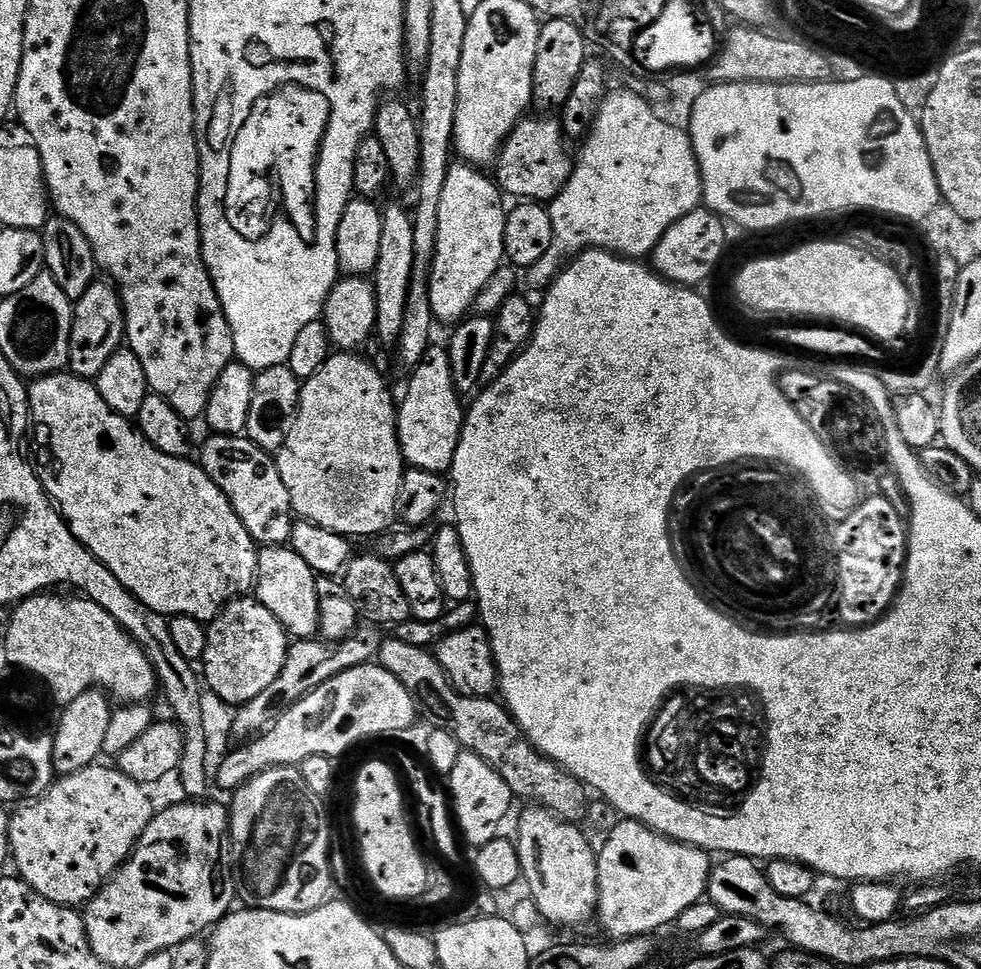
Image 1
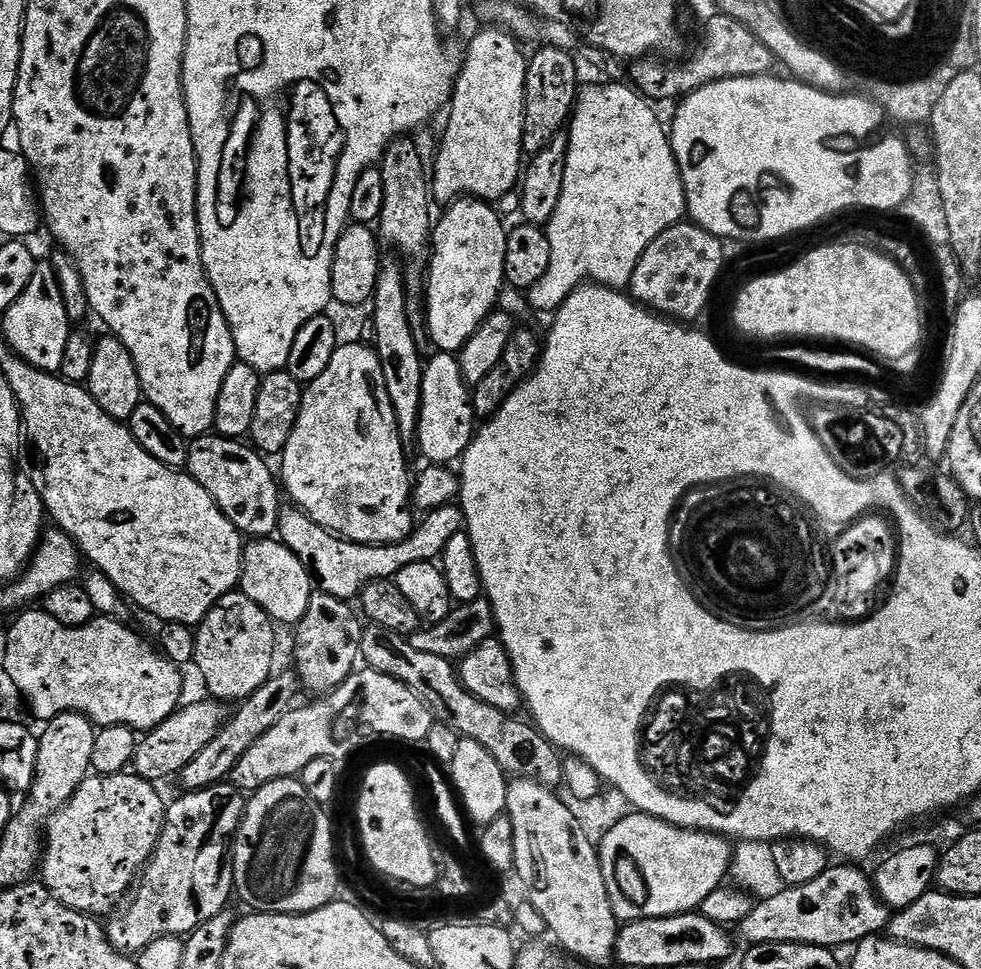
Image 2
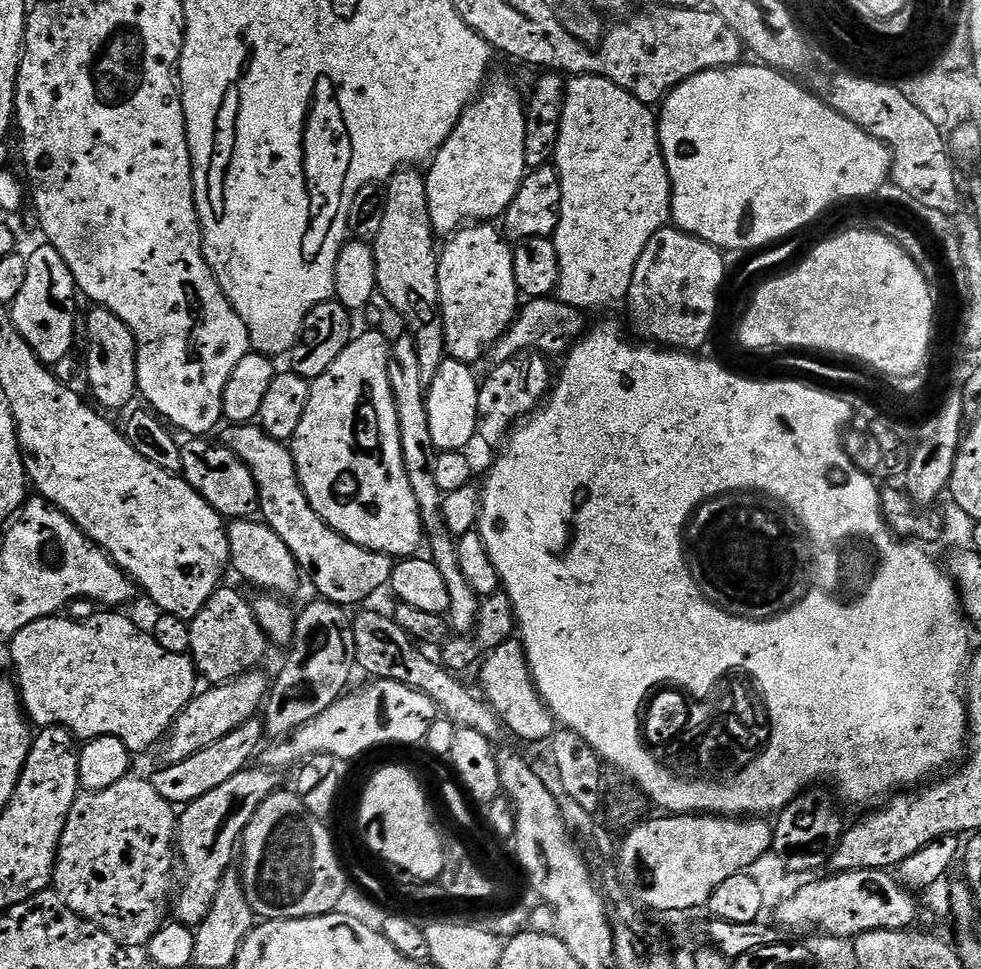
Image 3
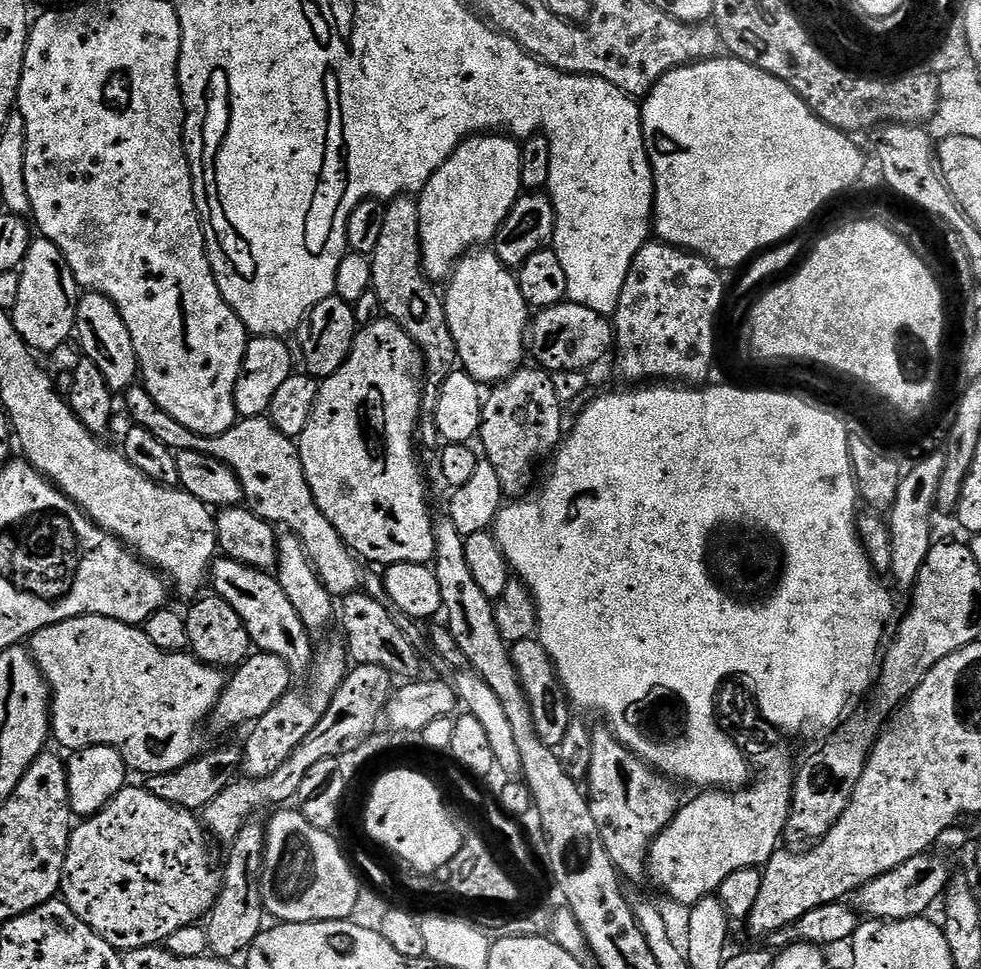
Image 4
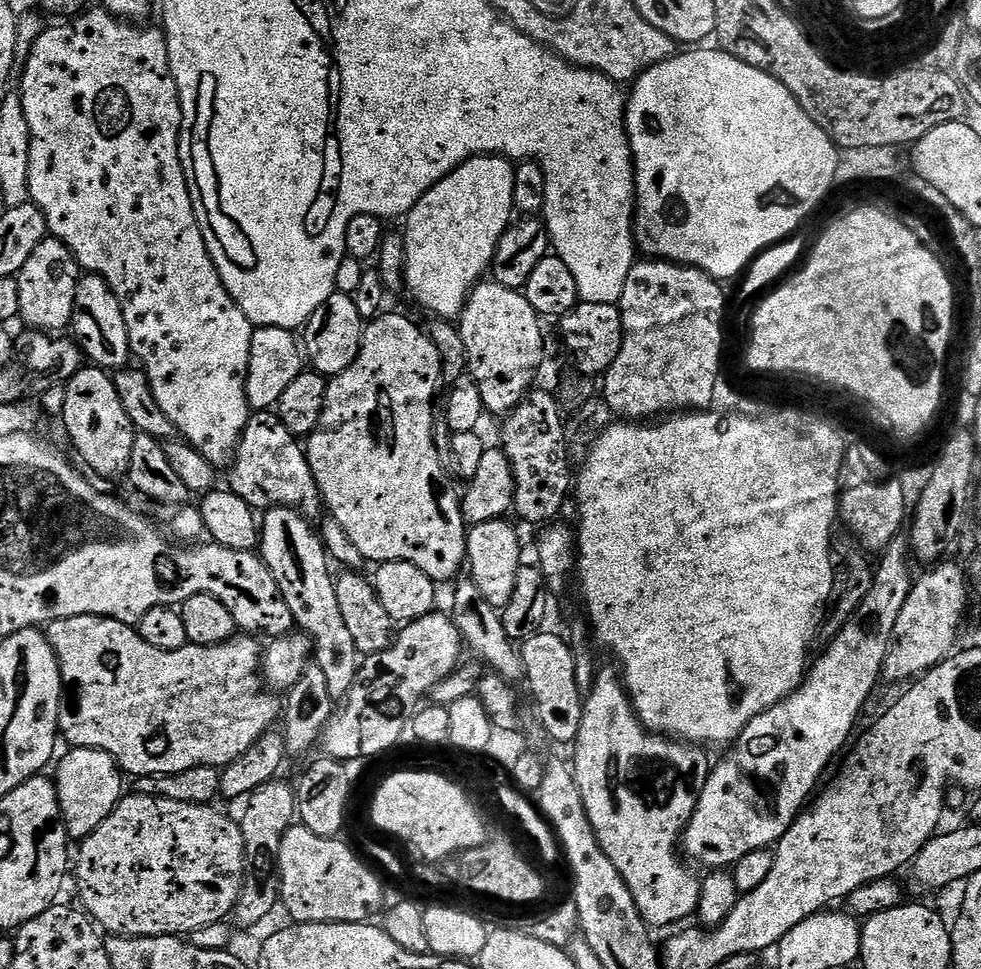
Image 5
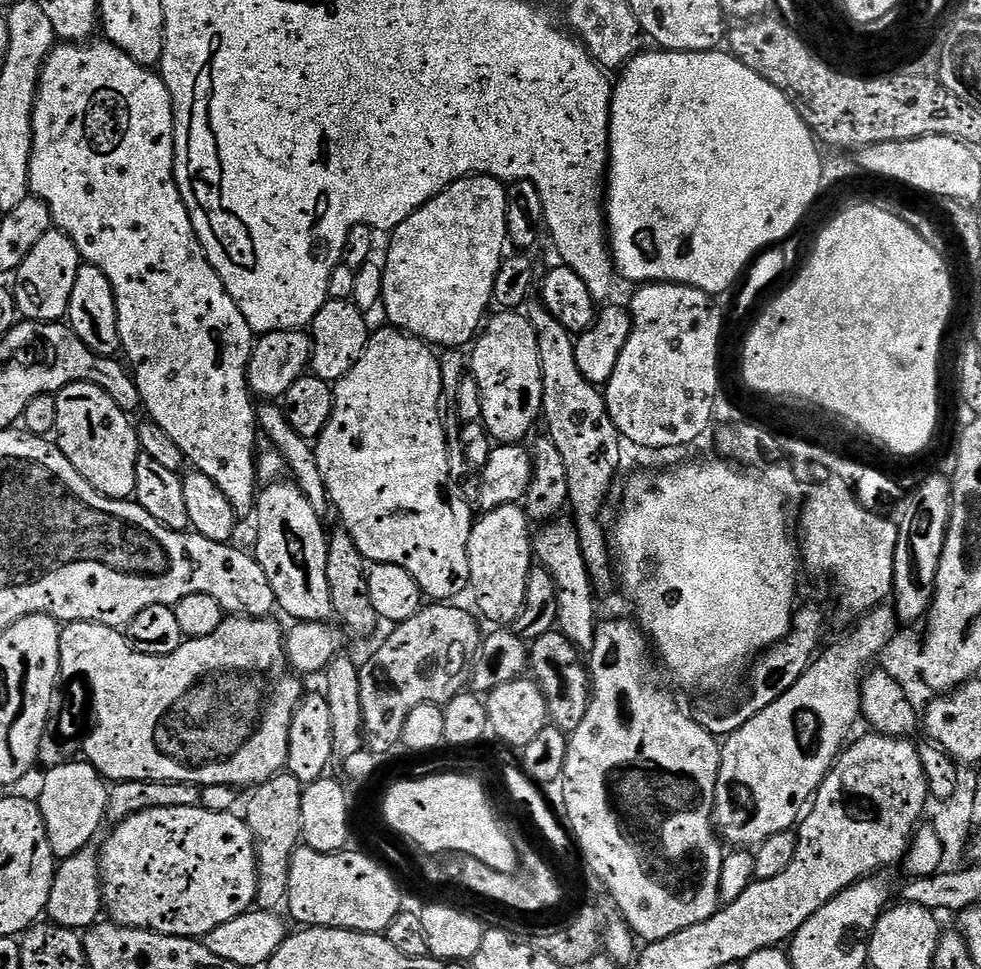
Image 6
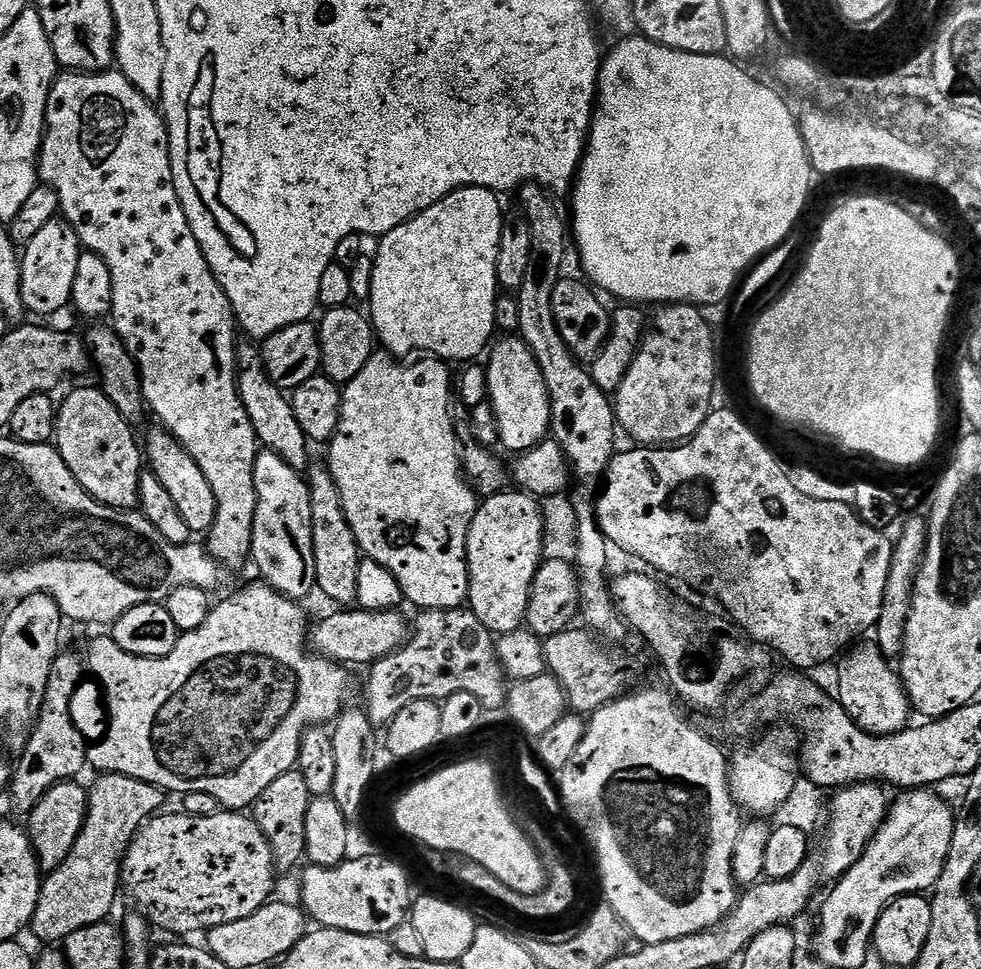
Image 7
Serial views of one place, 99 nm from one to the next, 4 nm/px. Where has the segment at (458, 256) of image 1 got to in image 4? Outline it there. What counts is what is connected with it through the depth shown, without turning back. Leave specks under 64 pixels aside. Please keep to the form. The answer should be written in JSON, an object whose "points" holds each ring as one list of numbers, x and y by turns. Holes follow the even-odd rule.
{"points":[[473,250,468,255,463,256,461,260,456,261,456,266,452,269,452,275,447,281,446,287,448,287,448,293,444,292,442,296,446,318,449,320,450,332,453,334,454,342,457,344,457,354,463,371,469,372,481,386,495,386,502,383,506,378,510,378,510,374,514,374,525,363,526,333,530,328,530,309,528,303,522,298,522,290,520,289,517,273,504,265,492,250]]}

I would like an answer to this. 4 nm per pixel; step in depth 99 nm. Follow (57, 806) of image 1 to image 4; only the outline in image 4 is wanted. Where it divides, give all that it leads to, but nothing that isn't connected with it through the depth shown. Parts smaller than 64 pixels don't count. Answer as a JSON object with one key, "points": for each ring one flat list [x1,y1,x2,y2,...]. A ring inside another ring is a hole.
{"points":[[125,786,101,812,73,827,60,883,62,898,70,910,121,953,163,945,174,930,203,921,212,911,222,883,221,873,212,869,203,823,187,808,158,798,147,787,132,787]]}

